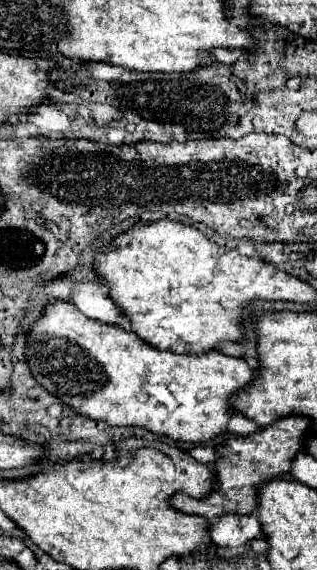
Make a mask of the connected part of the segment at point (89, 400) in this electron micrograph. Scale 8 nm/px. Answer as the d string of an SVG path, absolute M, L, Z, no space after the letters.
M63 299L47 301L39 319L31 325L31 331L25 337L25 355L33 377L37 383L41 383L41 387L45 387L45 391L59 397L61 403L69 405L83 417L103 421L107 425L137 425L155 435L181 443L205 443L215 435L225 433L229 413L233 411L227 399L245 387L253 375L243 359L223 355L217 349L205 351L201 355L159 351L119 325L89 319Z

